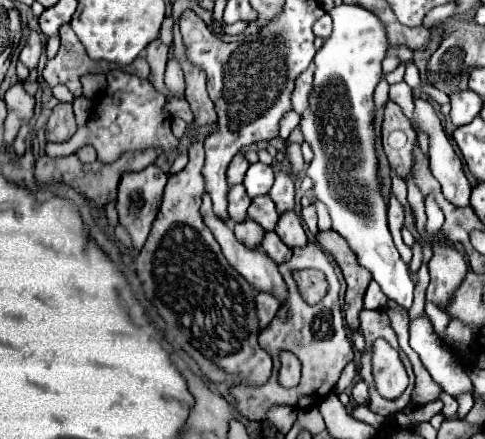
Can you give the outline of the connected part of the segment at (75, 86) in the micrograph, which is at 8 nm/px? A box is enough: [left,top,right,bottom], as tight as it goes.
[42,25,110,97]

